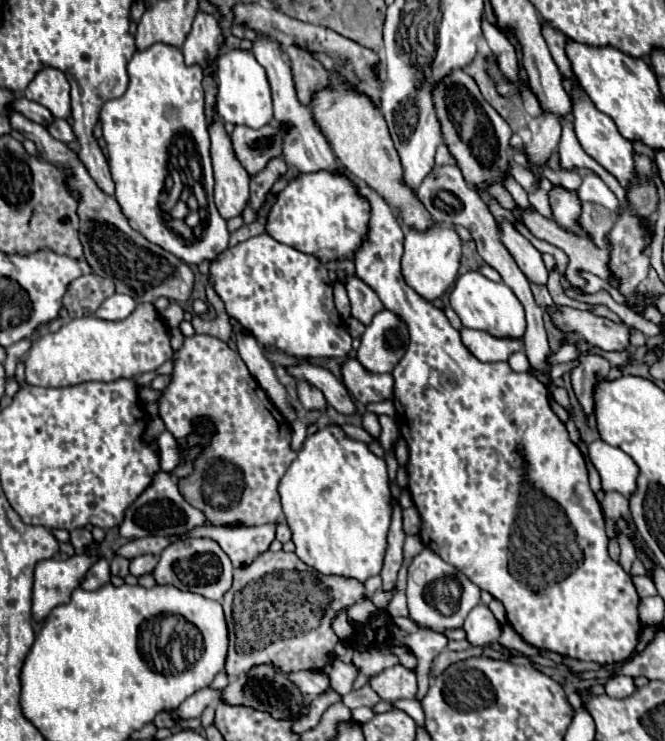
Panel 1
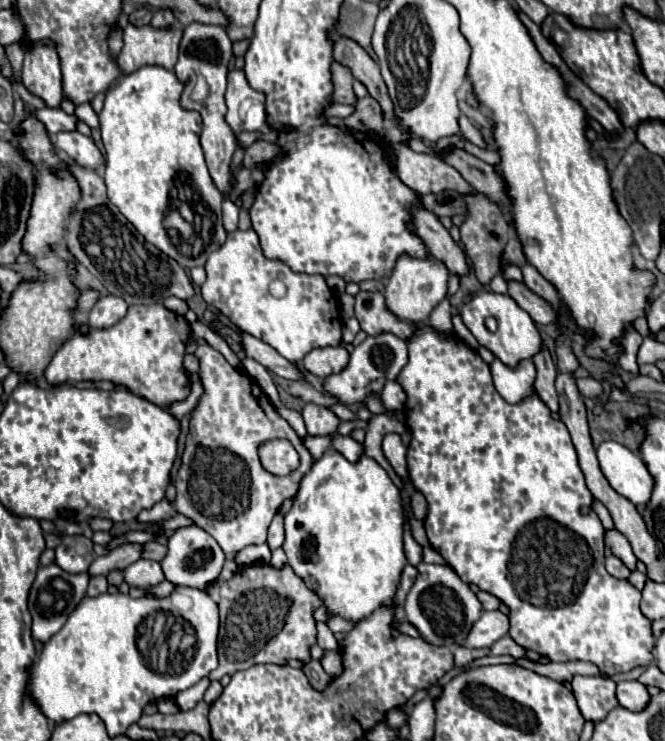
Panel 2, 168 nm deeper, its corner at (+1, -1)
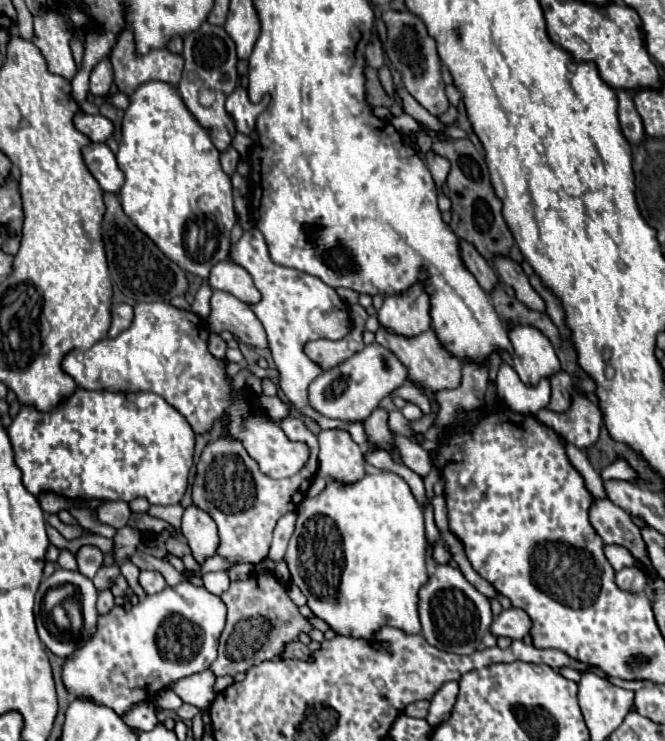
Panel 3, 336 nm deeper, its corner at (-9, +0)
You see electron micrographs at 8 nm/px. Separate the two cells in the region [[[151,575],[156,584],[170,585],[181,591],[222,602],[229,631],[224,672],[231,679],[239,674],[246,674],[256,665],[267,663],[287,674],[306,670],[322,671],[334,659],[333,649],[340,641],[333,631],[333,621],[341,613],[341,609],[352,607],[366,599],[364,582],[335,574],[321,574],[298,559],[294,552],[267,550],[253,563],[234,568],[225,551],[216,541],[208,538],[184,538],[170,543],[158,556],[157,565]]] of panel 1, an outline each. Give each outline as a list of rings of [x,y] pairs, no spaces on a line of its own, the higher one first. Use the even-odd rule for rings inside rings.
[[[184,538],[170,543],[158,556],[158,562],[152,574],[156,584],[170,585],[185,592],[196,593],[213,601],[224,598],[234,579],[234,565],[225,551],[208,538]]]
[[[267,550],[261,553],[253,563],[234,568],[233,584],[222,599],[229,631],[229,647],[224,672],[232,679],[239,674],[246,674],[256,665],[267,663],[287,674],[306,670],[322,671],[334,659],[333,649],[340,641],[333,631],[333,621],[341,613],[341,609],[361,603],[366,599],[365,597],[364,582],[358,579],[321,574],[298,559],[298,555],[294,552]]]

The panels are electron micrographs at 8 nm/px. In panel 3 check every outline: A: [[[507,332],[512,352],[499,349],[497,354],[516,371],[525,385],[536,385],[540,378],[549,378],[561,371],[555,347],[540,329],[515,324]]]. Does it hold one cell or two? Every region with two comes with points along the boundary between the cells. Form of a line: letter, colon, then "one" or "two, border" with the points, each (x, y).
A: one

